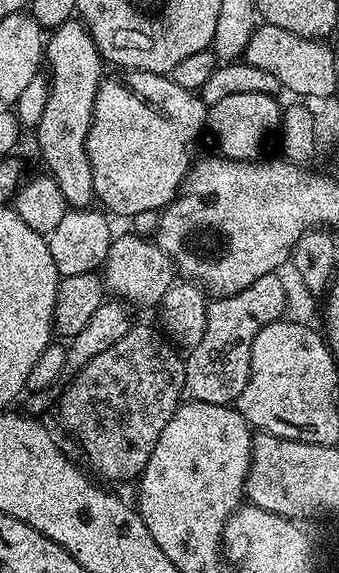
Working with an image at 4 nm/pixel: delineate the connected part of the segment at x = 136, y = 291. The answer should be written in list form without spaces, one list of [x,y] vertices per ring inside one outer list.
[[[138,234],[116,235],[109,246],[107,259],[103,261],[101,275],[105,288],[112,297],[128,305],[140,304],[143,308],[154,309],[166,291],[176,283],[177,273],[171,259],[159,249],[158,244]]]

